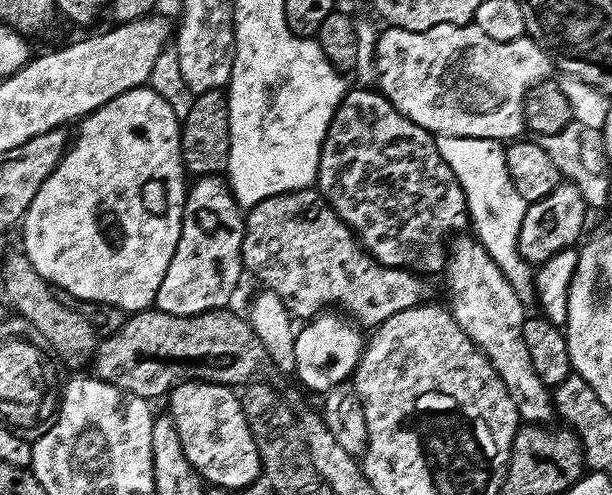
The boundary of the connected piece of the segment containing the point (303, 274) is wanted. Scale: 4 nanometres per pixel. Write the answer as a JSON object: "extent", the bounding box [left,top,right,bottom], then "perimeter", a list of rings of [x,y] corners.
{"extent":[243,188,424,328],"perimeter":[[[315,188],[291,190],[287,194],[278,194],[272,198],[261,200],[256,206],[252,206],[246,211],[243,224],[243,268],[248,275],[252,274],[253,277],[260,278],[260,280],[264,282],[263,286],[266,287],[268,291],[279,296],[280,300],[284,302],[285,308],[289,310],[296,319],[303,318],[302,320],[310,320],[316,317],[320,312],[326,311],[328,308],[338,308],[340,311],[350,315],[360,327],[368,326],[368,328],[374,328],[380,326],[389,316],[393,316],[397,312],[405,312],[405,308],[413,308],[424,301],[424,279],[420,277],[418,273],[405,270],[401,266],[382,266],[376,258],[372,258],[371,255],[364,250],[363,243],[360,242],[354,232],[339,219],[334,208],[328,204],[326,198]]]}

